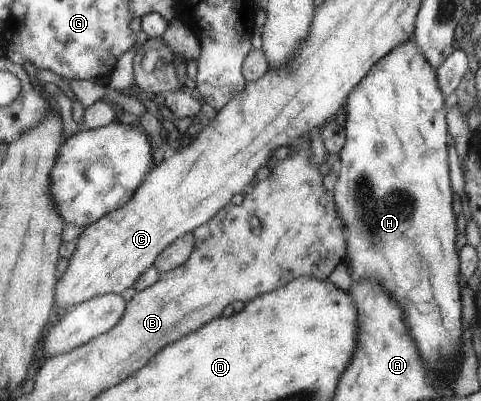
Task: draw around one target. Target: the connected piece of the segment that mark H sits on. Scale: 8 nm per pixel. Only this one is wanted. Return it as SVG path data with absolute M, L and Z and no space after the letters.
M413 39L406 43L400 43L389 54L376 62L368 71L367 76L355 87L355 90L347 96L344 109L346 120L343 126L345 141L339 152L339 169L336 183L333 187L335 207L339 218L342 220L344 235L346 236L346 249L348 257L348 270L352 283L358 283L362 279L376 279L380 287L398 301L404 307L404 319L408 319L408 335L415 341L415 347L419 351L419 357L426 368L429 381L440 381L448 384L452 382L460 371L462 359L460 359L460 335L462 335L462 323L460 323L460 287L458 287L458 255L454 249L454 215L452 215L452 193L450 193L450 181L448 181L448 163L446 163L446 123L444 123L444 99L436 80L435 69L424 59L423 53Z

